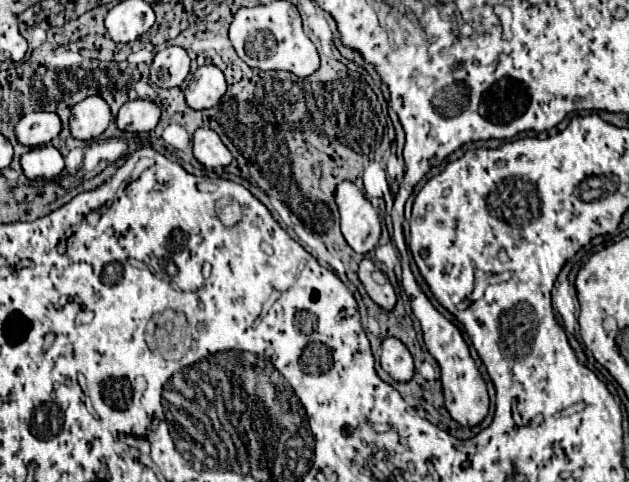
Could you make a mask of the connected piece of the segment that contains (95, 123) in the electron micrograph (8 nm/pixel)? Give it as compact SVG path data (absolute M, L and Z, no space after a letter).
M100 95L86 97L84 101L72 107L72 115L70 115L72 137L80 141L92 141L94 137L106 131L110 119L112 119L110 107Z

